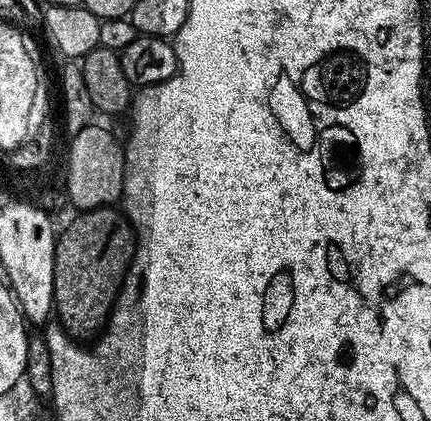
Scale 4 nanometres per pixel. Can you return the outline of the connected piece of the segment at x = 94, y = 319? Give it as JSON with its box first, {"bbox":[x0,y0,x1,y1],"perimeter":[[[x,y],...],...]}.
{"bbox":[53,205,137,340],"perimeter":[[[116,205],[82,210],[76,216],[78,218],[66,224],[62,234],[60,231],[56,235],[53,309],[55,318],[69,333],[66,335],[89,340],[108,323],[117,305],[121,285],[129,274],[129,265],[137,250],[137,236],[128,217]]]}

